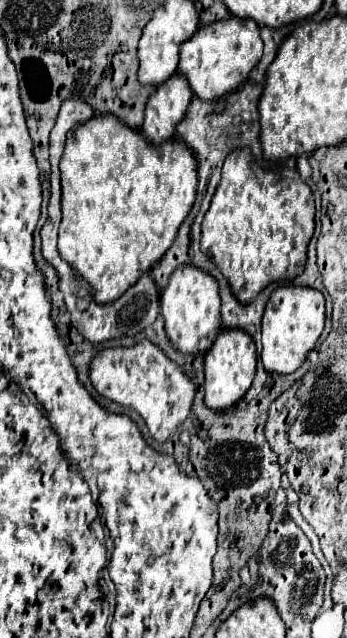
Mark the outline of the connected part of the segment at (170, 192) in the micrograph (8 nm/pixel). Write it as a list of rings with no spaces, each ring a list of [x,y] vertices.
[[[109,113],[73,127],[61,157],[63,219],[59,225],[59,253],[97,303],[121,297],[125,289],[165,255],[195,203],[197,183],[197,161],[181,139],[153,145],[143,133],[121,123],[121,119],[113,119]]]

